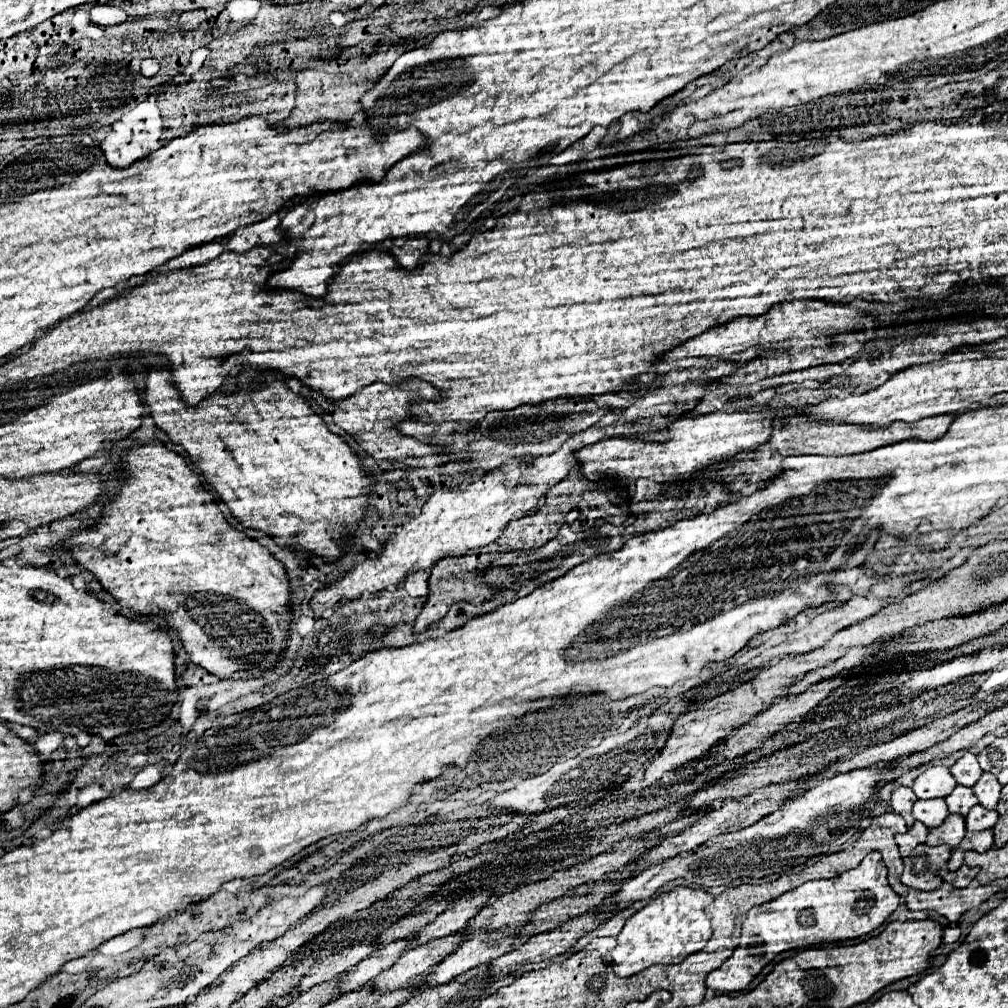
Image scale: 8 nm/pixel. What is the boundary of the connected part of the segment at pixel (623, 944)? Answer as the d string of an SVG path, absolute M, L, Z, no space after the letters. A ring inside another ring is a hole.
M677 887L649 901L647 907L627 919L619 933L619 945L611 951L611 967L617 977L631 977L651 965L681 963L687 955L701 951L713 935L711 919L703 911L713 901L713 895L699 889Z

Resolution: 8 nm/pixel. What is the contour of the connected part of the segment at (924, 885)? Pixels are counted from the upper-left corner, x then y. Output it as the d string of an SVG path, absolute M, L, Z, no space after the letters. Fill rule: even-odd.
M917 845L917 849L913 849L913 853L909 853L909 857L903 859L905 871L901 875L901 881L919 891L939 889L943 883L939 871L947 867L949 857L951 849L947 845Z

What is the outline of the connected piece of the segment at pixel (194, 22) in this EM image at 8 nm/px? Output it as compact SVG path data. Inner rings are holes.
M204 9L183 12L178 17L179 28L185 31L193 30L206 19L207 17Z

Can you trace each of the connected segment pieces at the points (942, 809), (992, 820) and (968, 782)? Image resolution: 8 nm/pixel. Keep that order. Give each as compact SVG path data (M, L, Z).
M919 799L913 805L913 817L915 817L915 821L925 823L929 829L939 827L945 821L947 815L949 815L949 811L947 811L947 805L945 805L943 799L937 799L937 801L921 801Z
M975 805L969 815L965 817L967 823L967 831L985 831L985 829L993 829L993 825L997 823L999 813L997 811L989 811L983 805Z
M969 751L951 767L951 773L953 773L955 781L965 787L973 787L979 781L979 777L983 775L983 771L977 763L977 757Z

